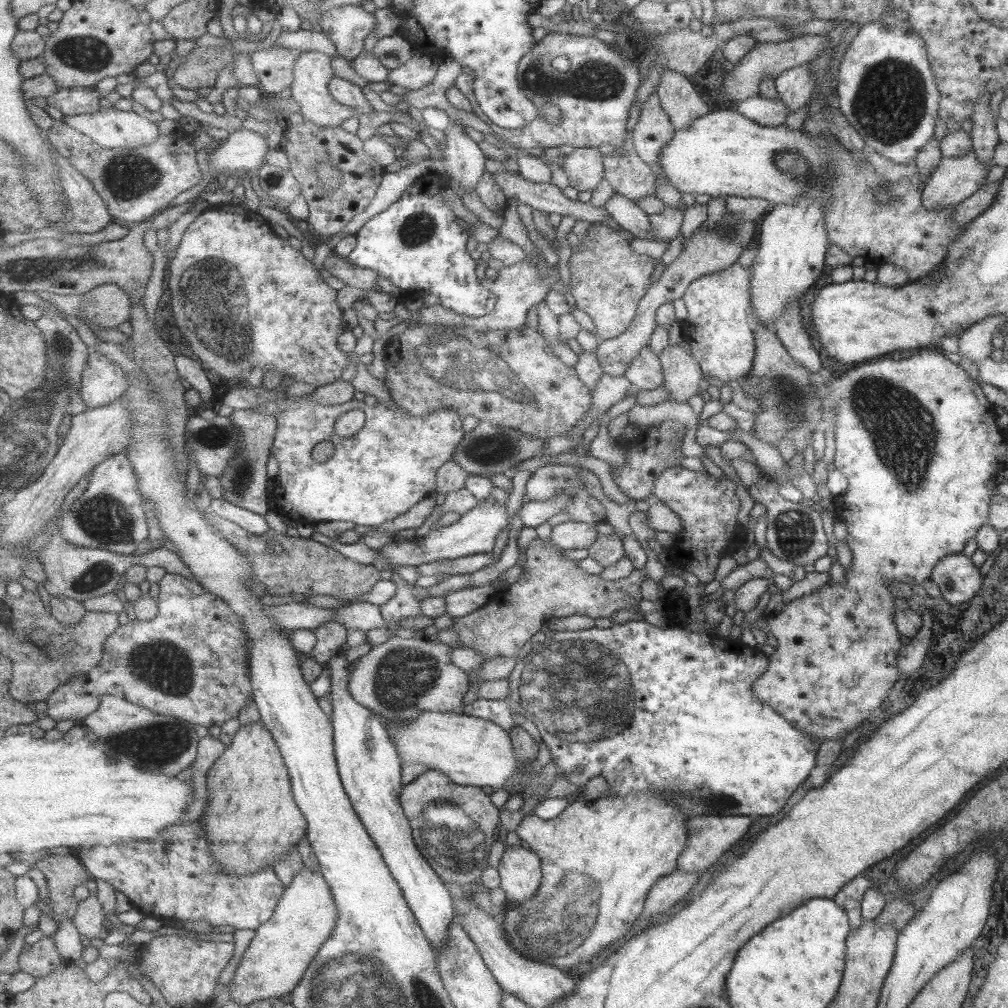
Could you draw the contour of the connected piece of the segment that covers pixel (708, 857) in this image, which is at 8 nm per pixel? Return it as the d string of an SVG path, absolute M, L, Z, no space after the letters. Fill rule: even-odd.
M713 814L690 817L686 822L688 832L688 842L682 854L678 856L678 871L688 873L705 872L718 859L736 845L741 838L748 832L748 828L755 820L751 815L738 816L714 816Z

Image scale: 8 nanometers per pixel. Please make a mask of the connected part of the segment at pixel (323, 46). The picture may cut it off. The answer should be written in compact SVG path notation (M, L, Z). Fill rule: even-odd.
M298 30L298 32L283 32L277 41L270 47L283 46L284 48L298 48L304 51L322 51L332 56L338 56L339 48L335 40L328 34L313 32L312 30Z

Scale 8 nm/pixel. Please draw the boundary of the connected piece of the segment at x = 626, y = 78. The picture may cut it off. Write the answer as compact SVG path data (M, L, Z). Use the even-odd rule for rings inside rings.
M550 33L521 60L519 75L524 92L541 108L549 102L558 104L564 111L562 124L551 124L547 120L534 121L522 129L510 129L494 123L482 110L477 98L474 76L464 73L457 85L474 103L474 113L488 122L494 132L522 149L536 153L564 144L576 148L599 147L604 150L623 149L624 136L630 106L636 100L640 88L638 64L628 60L618 45L609 44L595 36ZM567 56L571 69L560 72L554 68L554 60Z

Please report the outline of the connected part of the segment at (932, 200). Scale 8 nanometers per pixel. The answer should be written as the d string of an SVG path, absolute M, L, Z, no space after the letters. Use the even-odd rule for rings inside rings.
M973 150L962 156L943 156L940 165L927 178L921 190L922 206L926 210L940 210L966 200L983 185L984 178L992 166L994 166L992 160L988 165L978 162Z

